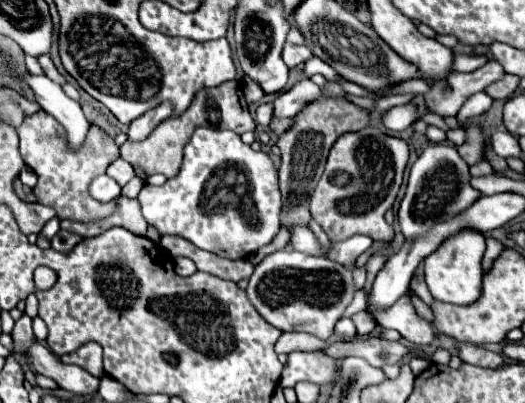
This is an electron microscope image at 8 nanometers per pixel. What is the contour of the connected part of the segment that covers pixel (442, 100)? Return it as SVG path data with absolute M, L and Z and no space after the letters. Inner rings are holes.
M488 61L484 67L472 73L450 73L444 83L434 85L424 95L426 111L440 117L456 117L470 95L484 91L500 77L504 77L504 71L500 71L500 63L494 61Z

